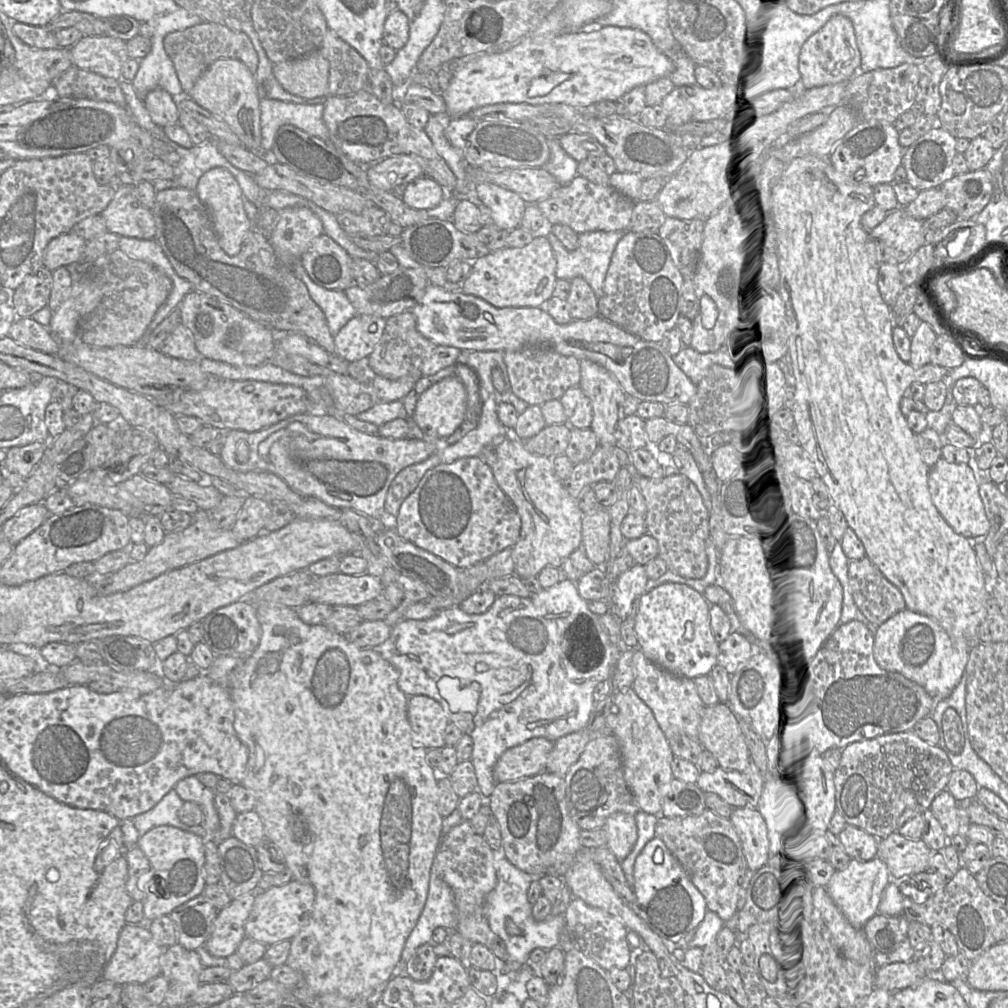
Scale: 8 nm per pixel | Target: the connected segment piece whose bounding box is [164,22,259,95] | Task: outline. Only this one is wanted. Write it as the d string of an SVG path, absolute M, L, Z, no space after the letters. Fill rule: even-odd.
M202 22L181 31L171 32L164 38L164 49L174 64L184 95L191 92L201 74L218 59L237 59L254 75L258 68L258 54L250 38L243 31L233 31L223 23Z

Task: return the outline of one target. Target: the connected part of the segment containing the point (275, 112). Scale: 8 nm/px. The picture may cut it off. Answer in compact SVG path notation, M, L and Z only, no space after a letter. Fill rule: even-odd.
M260 99L261 147L269 152L274 144L277 130L285 124L302 129L310 136L329 140L323 120L323 104L297 104L278 99Z

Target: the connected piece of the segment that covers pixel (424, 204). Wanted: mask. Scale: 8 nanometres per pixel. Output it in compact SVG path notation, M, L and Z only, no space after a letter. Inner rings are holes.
M422 176L406 185L402 200L414 209L436 207L444 197L444 189L434 179Z

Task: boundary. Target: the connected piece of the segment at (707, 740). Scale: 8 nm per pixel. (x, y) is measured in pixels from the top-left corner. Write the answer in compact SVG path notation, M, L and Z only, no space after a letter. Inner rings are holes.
M727 703L706 706L703 711L703 718L699 727L699 742L704 749L715 754L721 767L726 766L735 770L752 769L754 767L754 760L747 743L747 738L740 727L741 721L745 721L745 719L740 718Z

